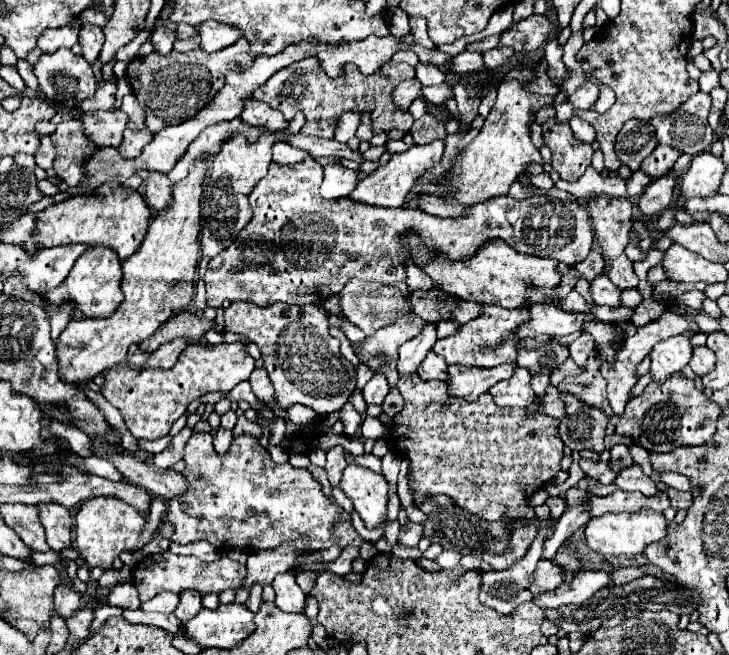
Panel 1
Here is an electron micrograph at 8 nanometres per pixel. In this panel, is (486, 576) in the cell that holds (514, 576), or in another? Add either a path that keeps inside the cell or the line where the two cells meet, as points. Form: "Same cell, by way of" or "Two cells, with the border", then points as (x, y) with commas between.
Same cell, by way of (500, 576)

